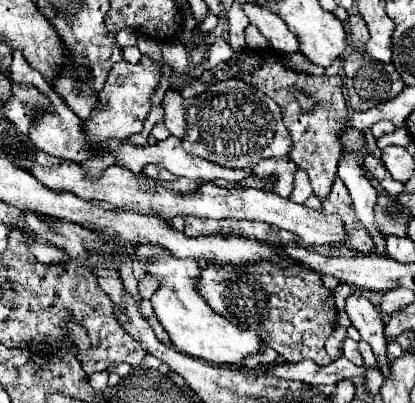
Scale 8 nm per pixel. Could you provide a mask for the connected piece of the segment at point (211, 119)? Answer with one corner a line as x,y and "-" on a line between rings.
239,78
217,82
191,102
185,100
185,118
187,134
183,148
189,154
227,168
251,168
261,158
279,158
291,148
291,136
283,126
279,106

